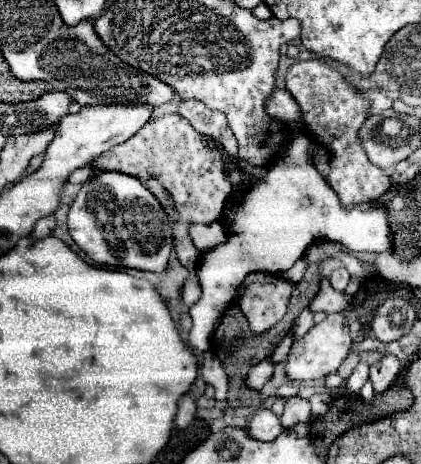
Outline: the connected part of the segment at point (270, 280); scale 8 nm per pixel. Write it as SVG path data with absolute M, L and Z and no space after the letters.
M254 273L250 281L242 283L234 301L250 321L250 329L254 333L264 333L286 315L292 289L294 283L284 277Z

